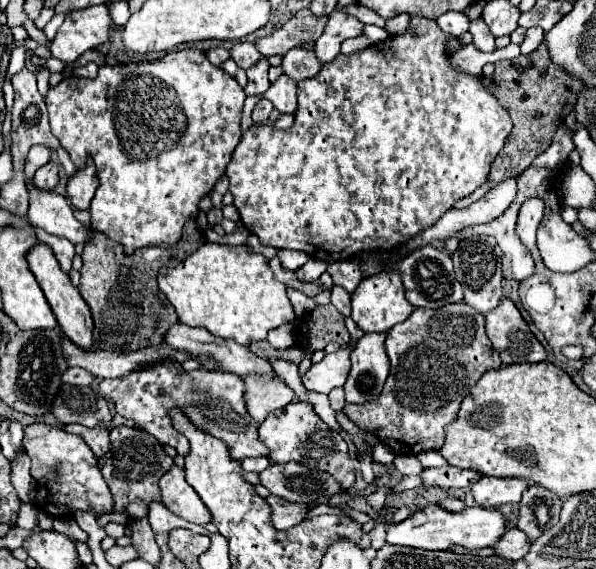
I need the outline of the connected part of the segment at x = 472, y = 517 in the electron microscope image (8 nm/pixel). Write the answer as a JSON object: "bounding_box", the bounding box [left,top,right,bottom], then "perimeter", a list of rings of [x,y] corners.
{"bounding_box":[386,505,508,551],"perimeter":[[[428,505],[426,509],[412,513],[408,519],[400,523],[392,523],[386,531],[386,543],[418,547],[418,549],[432,549],[432,551],[442,551],[442,549],[460,545],[460,547],[474,551],[474,549],[492,547],[494,543],[500,541],[500,537],[506,531],[508,531],[508,519],[498,509],[468,507],[460,513],[450,513],[438,505]]]}

